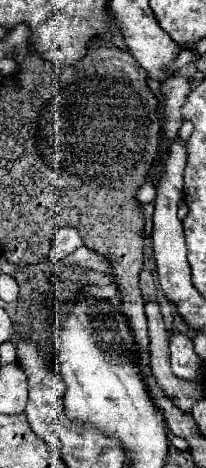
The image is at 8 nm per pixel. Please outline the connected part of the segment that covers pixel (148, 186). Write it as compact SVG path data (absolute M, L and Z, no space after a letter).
M152 182L144 184L136 193L136 199L141 204L146 204L154 201L156 198L156 190Z

